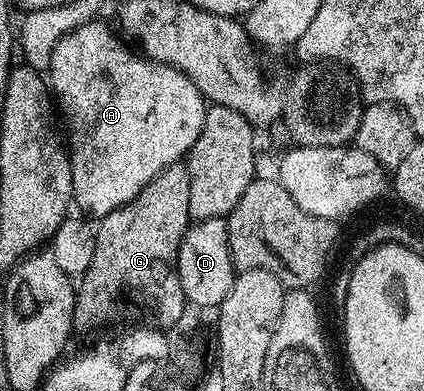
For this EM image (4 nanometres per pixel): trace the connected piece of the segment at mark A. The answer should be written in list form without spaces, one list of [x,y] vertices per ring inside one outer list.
[[[98,21],[83,23],[62,36],[46,71],[59,113],[68,117],[66,142],[72,160],[75,209],[96,220],[134,200],[155,174],[187,155],[194,140],[198,140],[198,132],[202,132],[206,109],[205,98],[181,70],[145,58],[135,49],[127,50],[125,39],[113,27],[112,31],[106,23]]]

